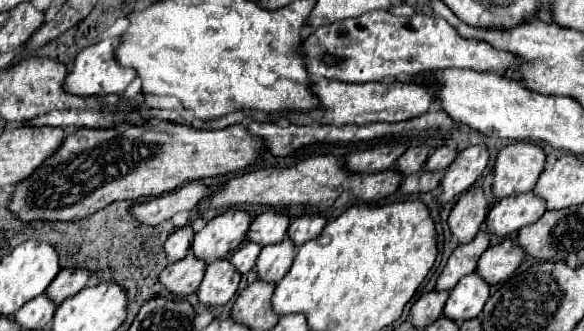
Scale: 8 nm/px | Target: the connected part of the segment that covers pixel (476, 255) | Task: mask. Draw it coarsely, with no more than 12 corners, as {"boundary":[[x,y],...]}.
{"boundary":[[490,235],[458,245],[436,281],[436,291],[452,291],[474,273]]}

